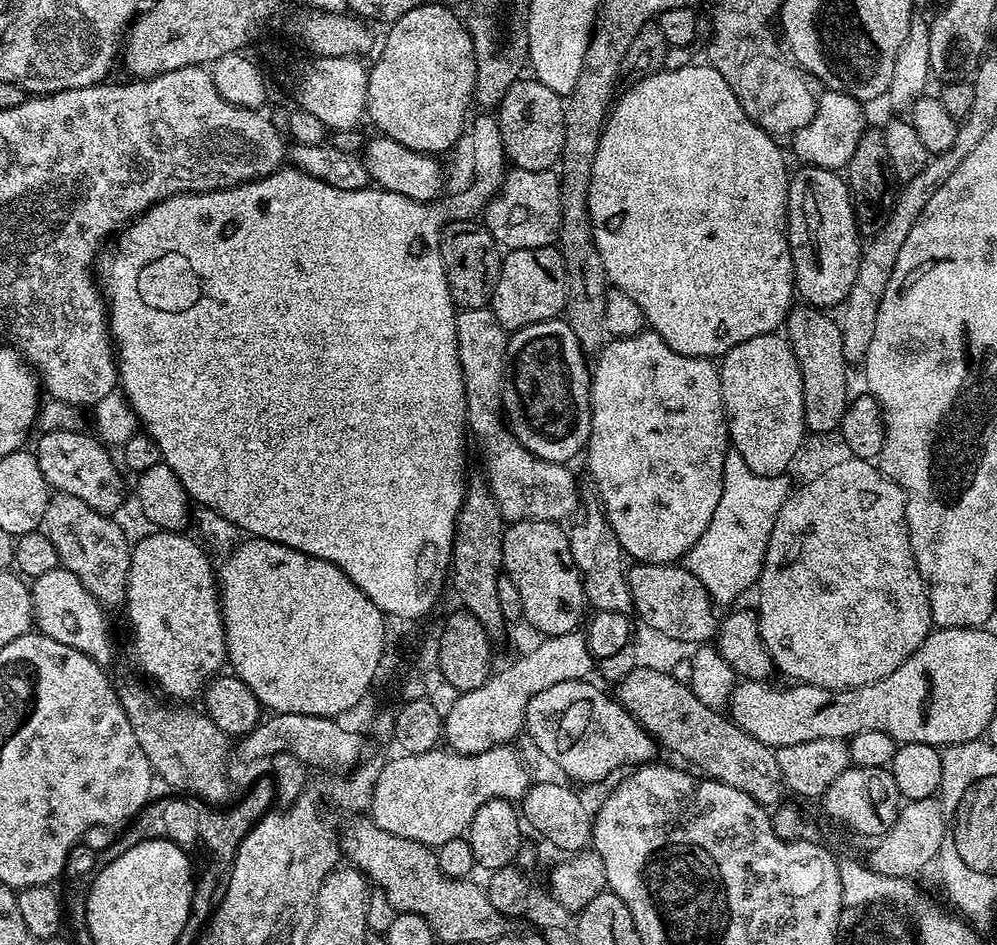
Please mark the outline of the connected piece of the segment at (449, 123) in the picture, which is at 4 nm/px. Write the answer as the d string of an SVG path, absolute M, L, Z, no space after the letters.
M426 2L422 6L418 6L414 10L406 10L406 14L402 14L402 18L391 21L388 37L384 40L384 45L380 48L380 57L368 68L368 111L367 119L372 119L372 124L376 127L375 131L381 136L389 136L394 138L394 142L400 142L402 146L406 146L415 152L423 152L425 154L441 154L447 148L452 148L456 143L461 143L462 137L466 132L466 121L469 119L467 108L473 107L474 93L476 90L476 55L474 54L474 46L472 45L472 36L468 32L468 25L463 19L460 20L447 8L444 4L432 4Z

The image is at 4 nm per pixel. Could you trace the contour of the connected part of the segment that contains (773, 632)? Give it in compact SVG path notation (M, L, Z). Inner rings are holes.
M853 458L848 462L839 463L818 476L809 479L803 486L791 493L788 500L778 512L774 522L773 533L770 534L768 549L765 552L764 569L759 578L760 608L760 637L766 650L772 656L773 665L780 668L796 682L813 684L819 688L861 688L867 684L886 678L886 674L894 674L914 650L933 631L934 623L931 614L931 602L928 600L928 587L914 562L914 554L910 546L908 523L904 513L904 492L891 478L885 476L875 463Z

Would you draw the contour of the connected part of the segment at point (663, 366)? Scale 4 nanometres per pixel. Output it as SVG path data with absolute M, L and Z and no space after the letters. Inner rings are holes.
M651 330L633 336L609 339L595 360L591 369L592 432L588 435L586 457L588 456L588 472L592 475L589 477L600 494L600 503L604 506L608 524L614 530L621 548L633 561L641 564L675 564L683 561L687 552L694 547L702 534L706 533L710 520L714 518L714 510L717 509L722 497L723 463L726 462L726 456L730 451L728 419L724 417L724 399L717 365L708 358L678 354L678 350L674 350L658 333Z

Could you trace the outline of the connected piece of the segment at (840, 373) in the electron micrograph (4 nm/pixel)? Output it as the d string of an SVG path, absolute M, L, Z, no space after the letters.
M797 303L788 311L788 319L782 328L788 345L802 374L802 410L804 426L809 433L832 434L839 429L844 412L848 408L848 371L850 365L842 350L842 334L839 323L831 320L827 311L811 304Z

